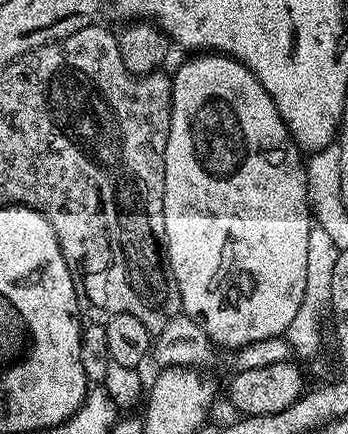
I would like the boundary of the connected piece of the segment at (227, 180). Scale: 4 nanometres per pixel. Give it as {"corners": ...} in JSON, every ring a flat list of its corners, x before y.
{"corners":[[218,53,192,55,177,67,172,79,172,122,164,152,164,222,166,223,166,260,178,283,180,304,186,307,187,315,202,327,212,344,221,350,235,351,244,345,258,343,262,339,284,337,286,327,294,320,298,307,302,307,302,295,306,291,306,243,314,226,307,201,307,175,302,150,290,135,274,99,266,95,266,87,258,83,256,76,241,61]]}

